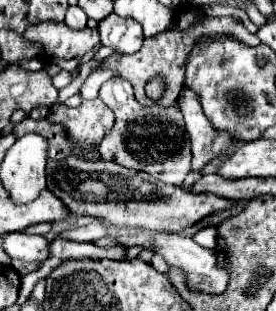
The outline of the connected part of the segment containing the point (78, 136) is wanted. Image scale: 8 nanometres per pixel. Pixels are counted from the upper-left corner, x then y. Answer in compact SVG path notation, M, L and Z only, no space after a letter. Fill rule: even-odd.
M101 98L83 100L83 104L77 108L55 104L51 106L47 120L65 128L69 144L79 148L81 158L91 162L101 160L99 144L113 128L113 112L101 102Z

